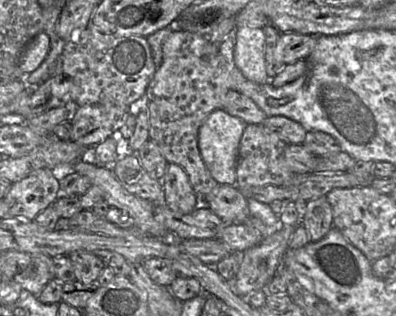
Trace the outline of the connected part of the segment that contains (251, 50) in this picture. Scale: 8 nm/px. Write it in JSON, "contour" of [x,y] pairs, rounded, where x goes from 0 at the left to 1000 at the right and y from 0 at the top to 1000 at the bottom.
{"contour":[[[596,85],[591,120],[591,196],[611,237],[644,266],[682,256],[672,231],[669,133],[664,89]]]}

